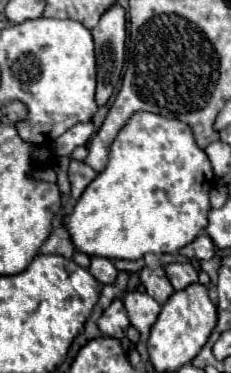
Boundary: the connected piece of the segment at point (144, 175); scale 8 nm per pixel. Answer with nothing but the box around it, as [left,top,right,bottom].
[62,112,214,260]

